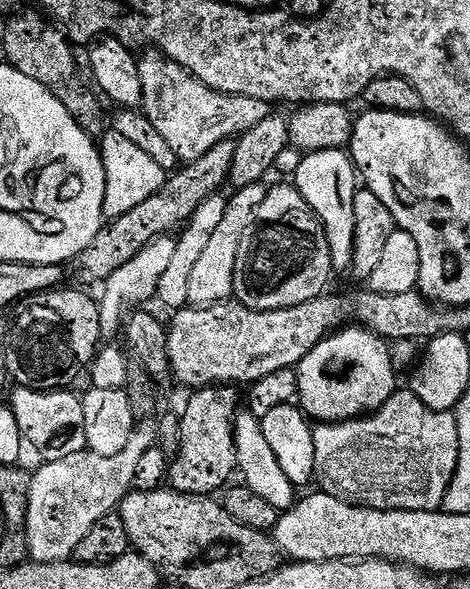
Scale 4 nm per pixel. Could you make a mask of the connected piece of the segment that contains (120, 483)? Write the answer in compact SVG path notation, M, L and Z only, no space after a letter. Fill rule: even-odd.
M141 423L132 433L126 450L109 456L90 451L70 458L41 463L28 486L28 510L24 513L24 531L28 538L31 563L49 564L71 560L78 542L90 534L98 521L113 515L129 492L133 491L134 474L146 450L157 447L158 428L155 423Z

